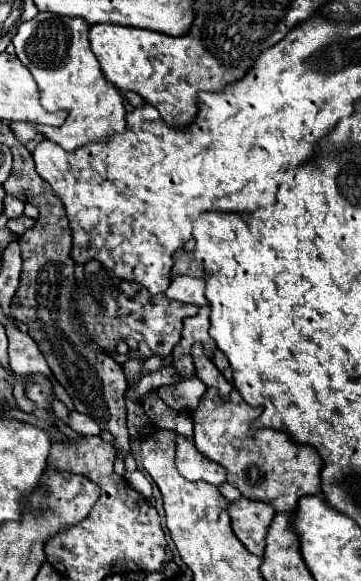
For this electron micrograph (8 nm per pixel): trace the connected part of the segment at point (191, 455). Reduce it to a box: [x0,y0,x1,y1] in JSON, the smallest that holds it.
[176,436,226,486]

